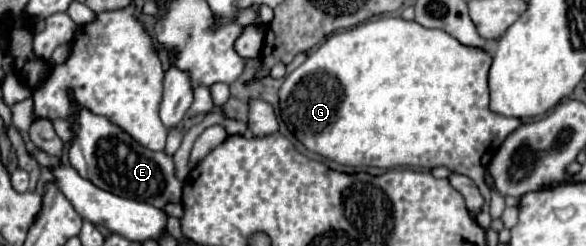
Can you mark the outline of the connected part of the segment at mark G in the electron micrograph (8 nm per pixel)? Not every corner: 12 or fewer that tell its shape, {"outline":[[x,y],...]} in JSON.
{"outline":[[396,16],[332,34],[280,114],[344,166],[476,182],[520,126],[492,56]]}

